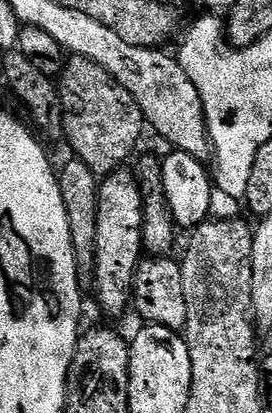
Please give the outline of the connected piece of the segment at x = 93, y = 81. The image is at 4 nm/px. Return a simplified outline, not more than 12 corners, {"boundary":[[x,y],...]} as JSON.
{"boundary":[[100,64],[62,69],[65,141],[93,174],[121,170],[140,104]]}

